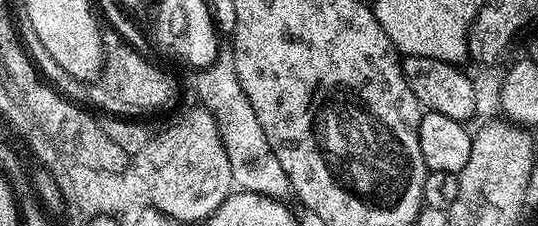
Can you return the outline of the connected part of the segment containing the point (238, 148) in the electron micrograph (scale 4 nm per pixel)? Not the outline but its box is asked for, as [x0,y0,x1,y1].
[194,36,291,200]

